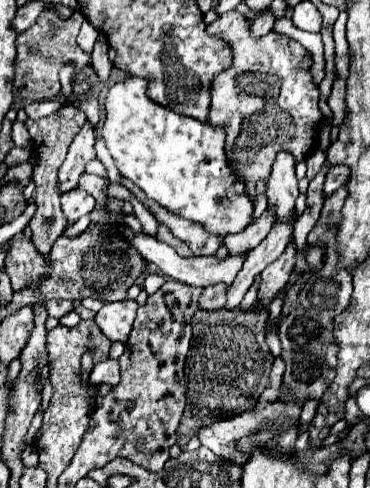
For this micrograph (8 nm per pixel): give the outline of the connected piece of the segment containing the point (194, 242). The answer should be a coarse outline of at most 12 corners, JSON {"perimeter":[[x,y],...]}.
{"perimeter":[[120,181],[158,223],[184,241],[194,255],[216,255],[222,237],[196,221],[174,217],[150,201],[138,185]]}

